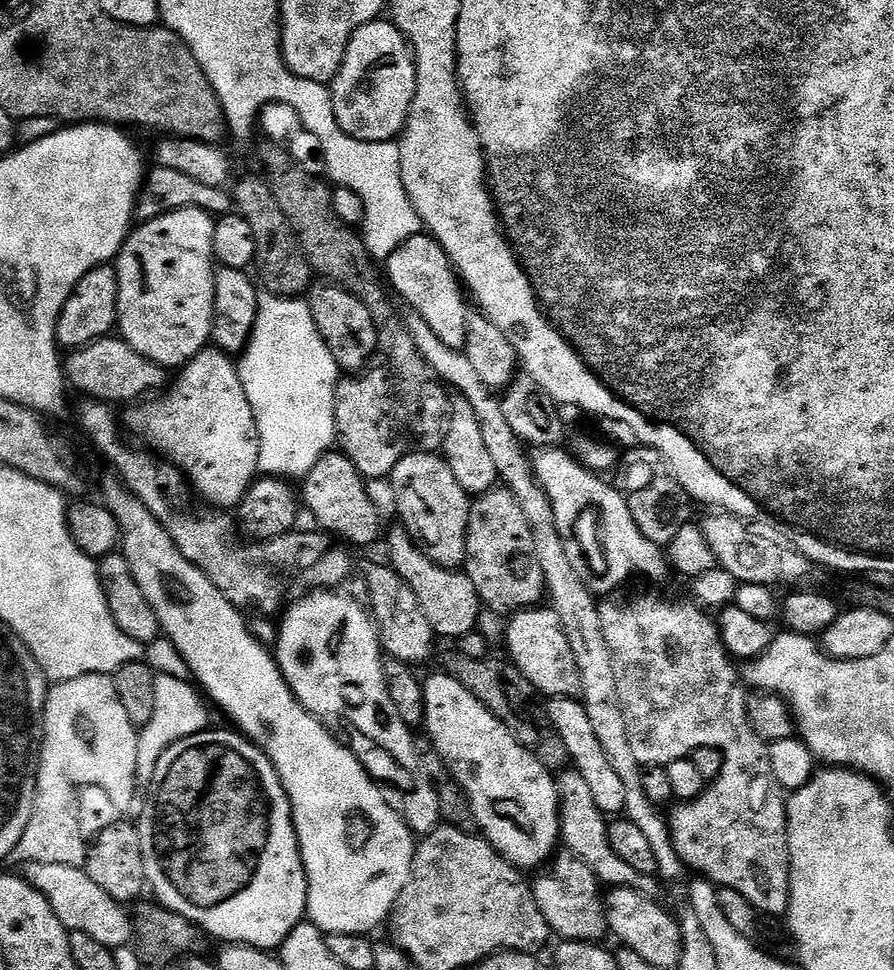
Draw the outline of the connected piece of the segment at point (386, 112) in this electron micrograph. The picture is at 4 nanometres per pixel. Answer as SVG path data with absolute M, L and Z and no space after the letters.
M387 19L371 20L359 28L350 38L346 58L340 72L330 85L334 118L347 136L366 142L395 141L403 133L408 116L412 113L412 103L416 97L416 57L407 36Z

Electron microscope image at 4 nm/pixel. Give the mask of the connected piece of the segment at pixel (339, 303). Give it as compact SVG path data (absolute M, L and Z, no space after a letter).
M331 282L313 283L306 293L306 299L310 314L314 314L314 326L318 326L341 373L363 373L371 365L368 363L371 362L372 355L377 355L380 347L378 330L374 326L374 318L370 318L370 310L366 310L366 306L357 296Z

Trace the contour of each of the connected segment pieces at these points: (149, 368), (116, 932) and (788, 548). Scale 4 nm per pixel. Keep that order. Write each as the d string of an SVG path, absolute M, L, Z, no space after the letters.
M112 339L95 340L94 343L88 344L84 348L75 349L69 355L72 356L69 360L67 357L66 380L71 387L73 384L78 391L88 395L85 397L91 398L93 401L107 402L109 405L117 406L116 404L125 403L124 405L127 405L129 402L136 402L147 397L149 394L159 393L169 383L169 373L162 365L138 354L124 339Z
M25 864L22 875L28 883L37 888L50 902L50 906L58 914L69 932L85 932L94 938L94 942L102 942L102 946L113 950L129 947L134 936L134 920L123 912L121 901L110 898L106 890L101 890L94 878L90 878L84 868L74 866L50 866L49 864Z
M716 510L711 513L713 516L708 516L705 520L699 521L699 526L706 534L706 542L710 542L710 548L714 550L714 556L716 558L717 565L721 568L725 568L730 574L734 574L734 578L740 584L766 584L769 586L777 586L776 584L796 584L792 586L800 586L804 579L814 571L814 565L811 560L807 560L804 555L799 552L794 545L788 543L787 538L782 534L778 534L778 530L774 530L774 526L766 526L765 524L755 524L753 520L743 520L741 516L736 516L733 512L725 512L723 510Z

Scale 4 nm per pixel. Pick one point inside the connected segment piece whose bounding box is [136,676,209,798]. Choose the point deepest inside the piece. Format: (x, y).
(179, 712)

